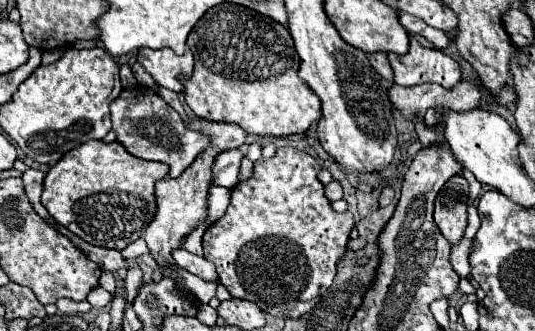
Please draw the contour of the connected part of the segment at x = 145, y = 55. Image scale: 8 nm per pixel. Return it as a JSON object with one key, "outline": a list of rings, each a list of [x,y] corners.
{"outline":[[[143,48],[137,54],[137,62],[153,76],[153,80],[169,90],[181,92],[183,84],[177,80],[179,74],[191,74],[193,70],[193,54],[187,50],[183,56],[177,56],[171,48]]]}

